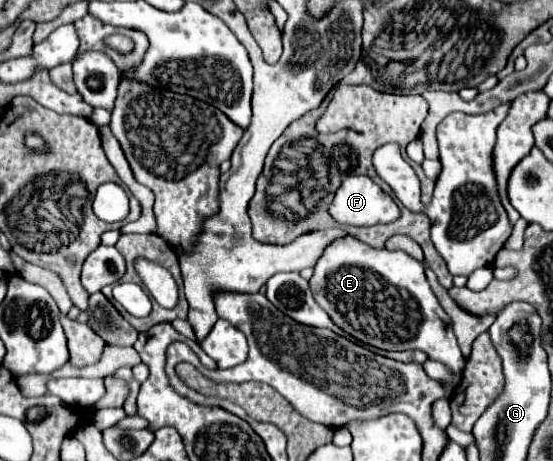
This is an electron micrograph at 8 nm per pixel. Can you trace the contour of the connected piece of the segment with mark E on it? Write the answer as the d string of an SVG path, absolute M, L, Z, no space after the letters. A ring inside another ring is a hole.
M348 235L324 251L314 267L310 287L316 303L356 341L386 351L420 349L428 353L430 359L448 365L456 375L462 373L466 361L456 343L452 319L442 311L430 289L424 263L404 251L374 249Z

